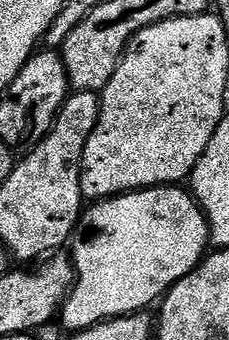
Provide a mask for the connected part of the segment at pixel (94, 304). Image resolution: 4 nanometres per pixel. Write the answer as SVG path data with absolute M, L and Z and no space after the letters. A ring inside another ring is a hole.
M179 184L133 190L96 201L84 209L78 229L73 242L75 284L65 306L68 311L91 310L92 323L154 307L171 287L195 270L209 250L207 217Z

